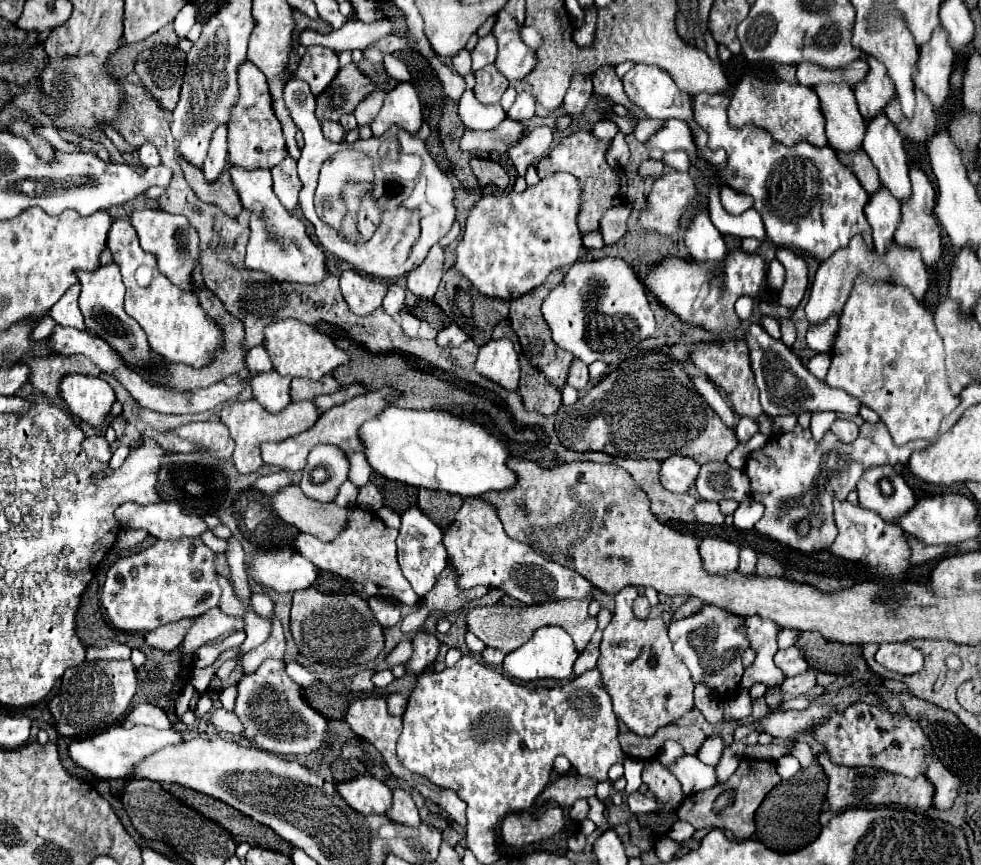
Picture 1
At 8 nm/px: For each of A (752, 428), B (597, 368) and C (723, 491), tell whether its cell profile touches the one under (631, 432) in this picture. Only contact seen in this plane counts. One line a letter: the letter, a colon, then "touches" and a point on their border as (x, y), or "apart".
A: touches (736, 435)
B: touches (605, 377)
C: touches (713, 460)

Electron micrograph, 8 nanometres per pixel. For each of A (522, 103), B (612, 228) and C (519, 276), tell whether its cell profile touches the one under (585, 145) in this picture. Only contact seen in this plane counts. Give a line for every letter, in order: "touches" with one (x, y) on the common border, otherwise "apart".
A: apart
B: touches (603, 215)
C: touches (580, 195)

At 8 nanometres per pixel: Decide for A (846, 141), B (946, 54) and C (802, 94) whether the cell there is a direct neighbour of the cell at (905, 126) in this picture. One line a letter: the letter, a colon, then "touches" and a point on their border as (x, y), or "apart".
A: apart
B: touches (927, 98)
C: apart

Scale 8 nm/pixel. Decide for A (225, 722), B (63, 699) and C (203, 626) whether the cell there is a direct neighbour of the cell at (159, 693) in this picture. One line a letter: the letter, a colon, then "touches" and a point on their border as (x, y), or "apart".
A: apart
B: touches (134, 695)
C: touches (185, 652)

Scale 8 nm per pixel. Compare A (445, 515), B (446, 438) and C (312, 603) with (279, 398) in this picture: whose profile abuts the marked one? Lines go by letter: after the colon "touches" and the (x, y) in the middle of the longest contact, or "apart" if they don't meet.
A: apart
B: apart
C: apart

